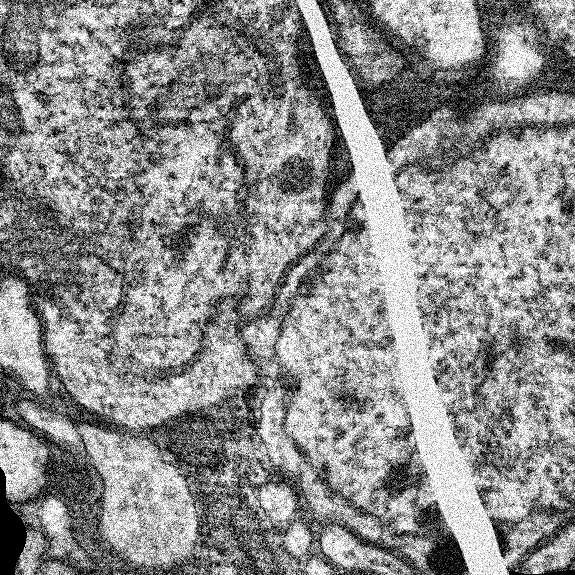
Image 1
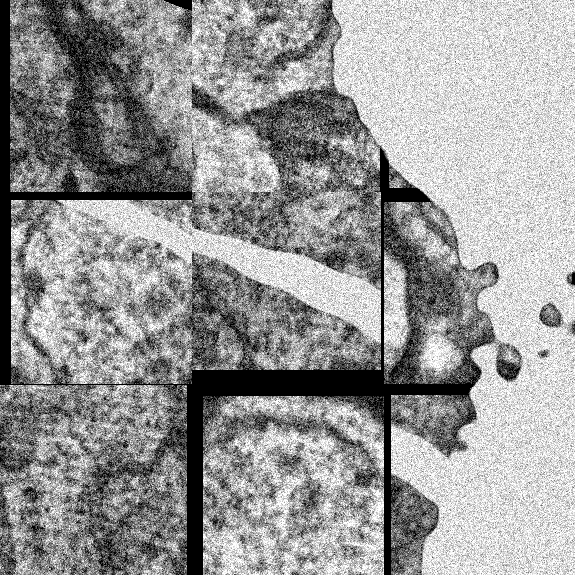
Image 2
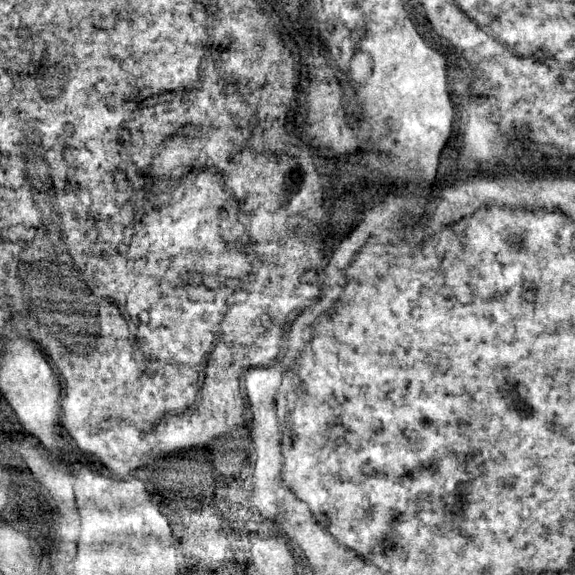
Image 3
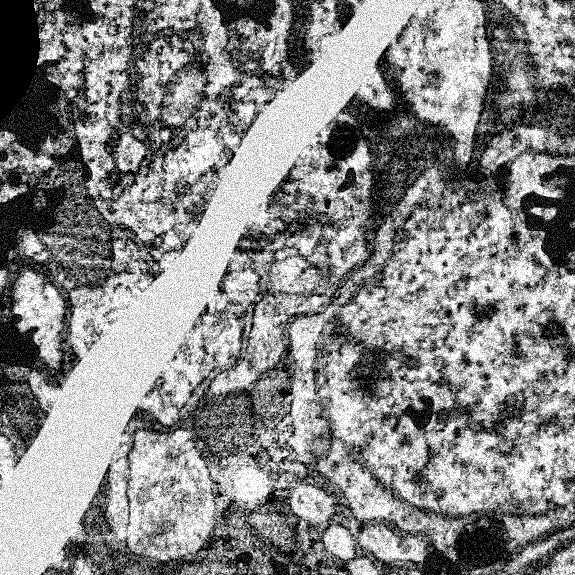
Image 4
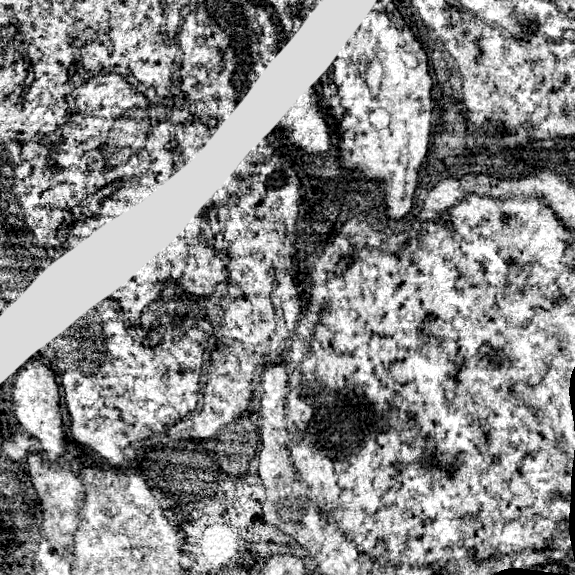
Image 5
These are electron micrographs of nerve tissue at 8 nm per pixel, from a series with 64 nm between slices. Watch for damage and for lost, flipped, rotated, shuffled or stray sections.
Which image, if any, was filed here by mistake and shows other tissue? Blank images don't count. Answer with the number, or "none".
none

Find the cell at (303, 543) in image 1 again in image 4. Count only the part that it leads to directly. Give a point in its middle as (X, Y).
(337, 539)

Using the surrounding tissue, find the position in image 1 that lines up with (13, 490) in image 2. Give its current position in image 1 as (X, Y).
(25, 95)

